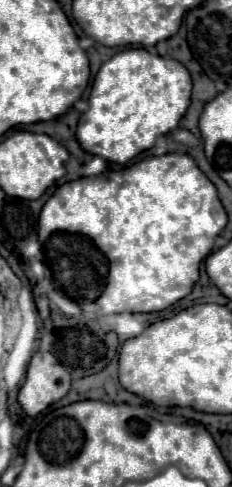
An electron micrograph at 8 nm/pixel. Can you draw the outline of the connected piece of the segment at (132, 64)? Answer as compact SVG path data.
M126 48L122 52L116 52L98 70L88 98L90 108L78 120L76 138L88 154L100 156L108 162L126 164L132 158L136 158L140 152L150 150L158 136L168 134L178 126L180 118L186 114L186 108L190 104L190 94L192 94L190 74L178 60L150 54L144 48Z

